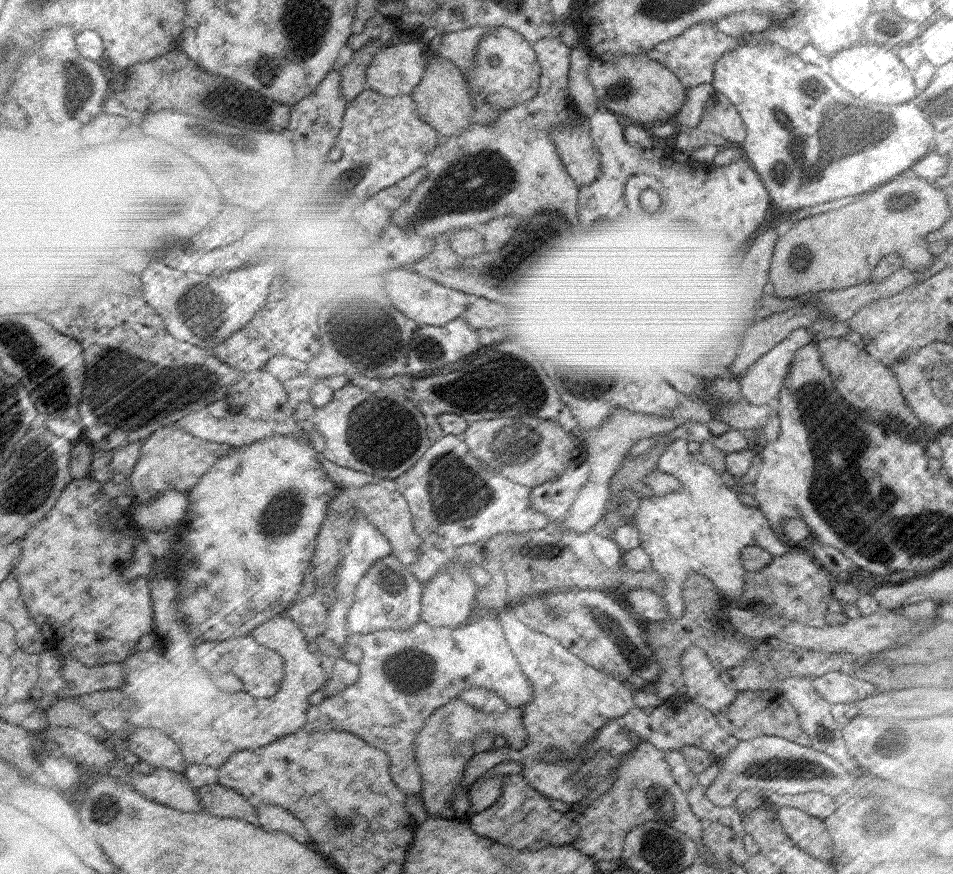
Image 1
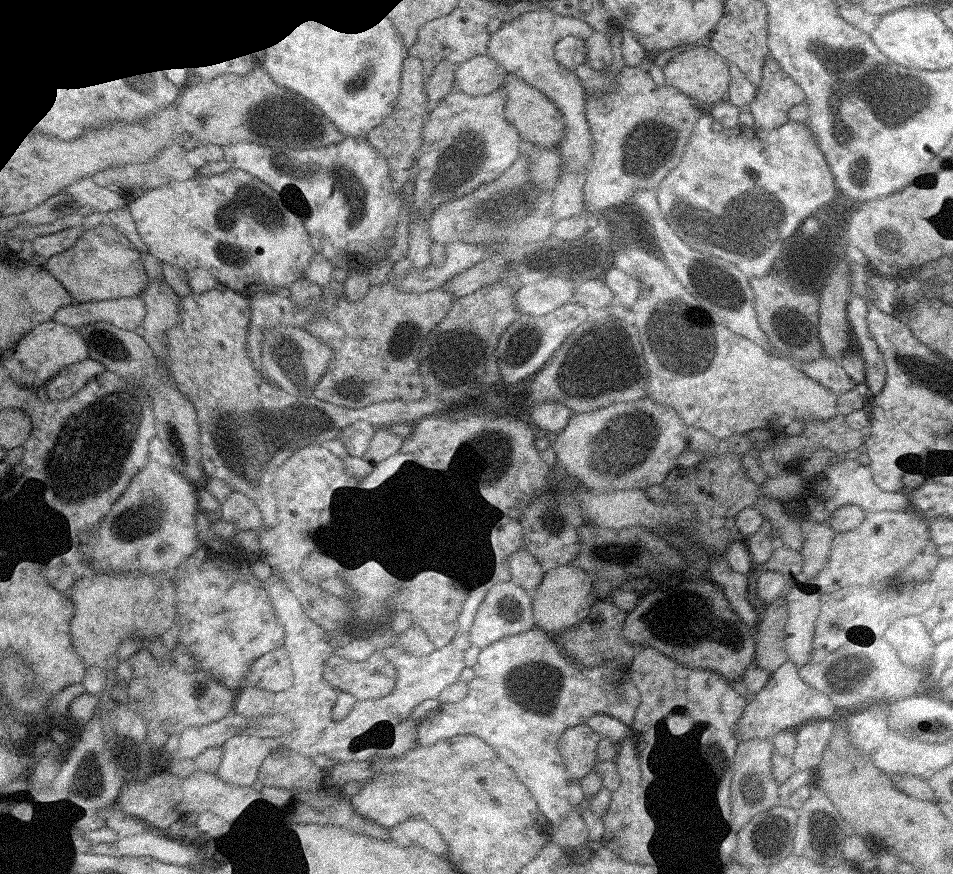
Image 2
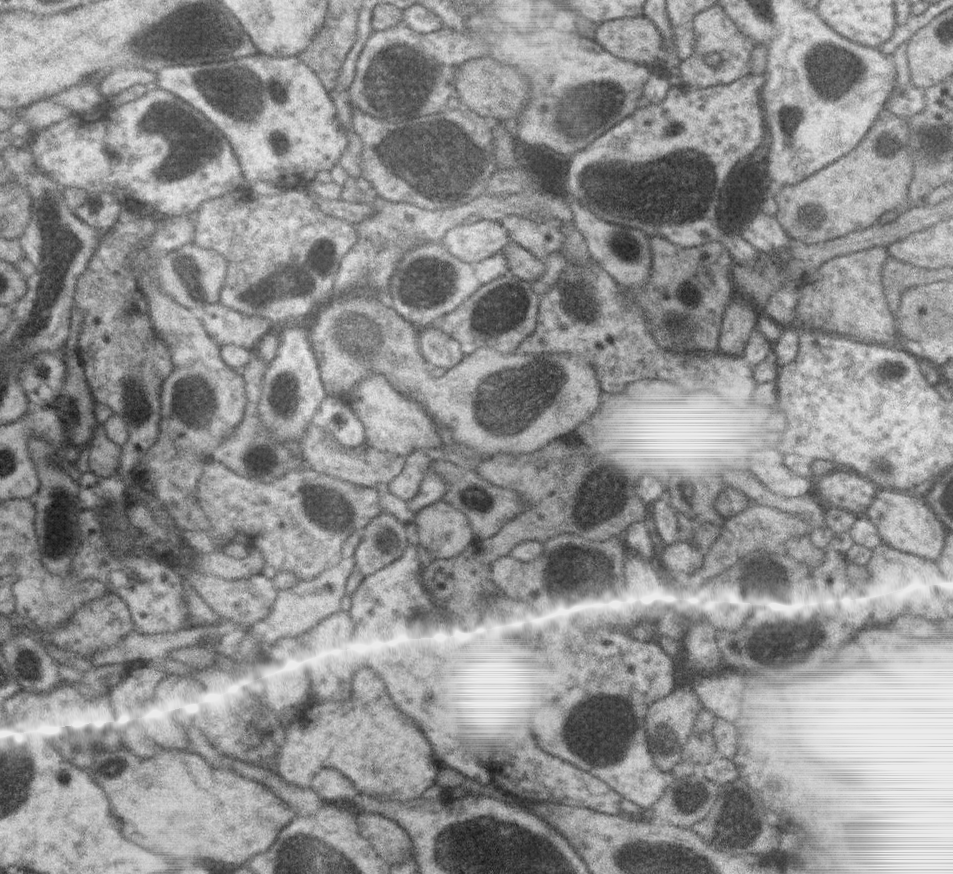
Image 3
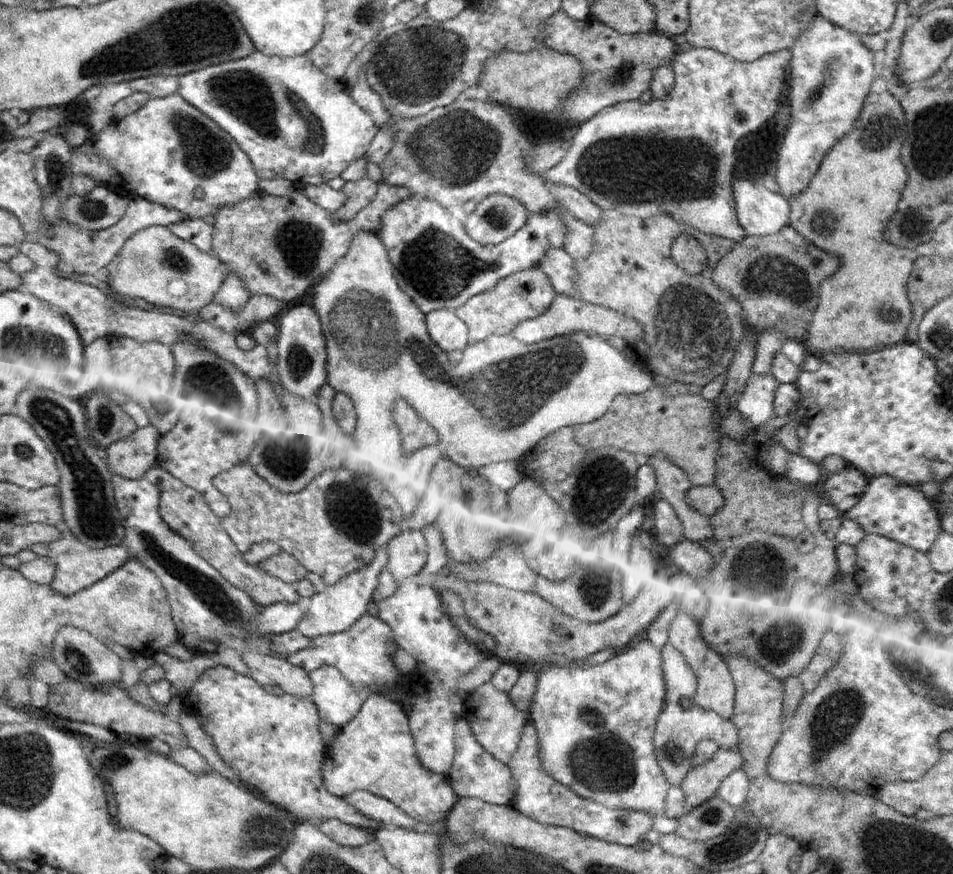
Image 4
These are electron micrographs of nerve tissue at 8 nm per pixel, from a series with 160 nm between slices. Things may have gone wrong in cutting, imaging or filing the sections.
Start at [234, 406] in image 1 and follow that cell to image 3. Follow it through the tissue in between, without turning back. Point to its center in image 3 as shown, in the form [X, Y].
[224, 326]

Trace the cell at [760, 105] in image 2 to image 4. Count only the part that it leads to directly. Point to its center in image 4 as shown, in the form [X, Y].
[740, 17]

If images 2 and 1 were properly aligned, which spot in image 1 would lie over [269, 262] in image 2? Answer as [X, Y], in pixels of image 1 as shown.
[189, 227]

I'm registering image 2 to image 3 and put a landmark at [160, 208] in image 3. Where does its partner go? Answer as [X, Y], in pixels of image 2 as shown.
[255, 289]

